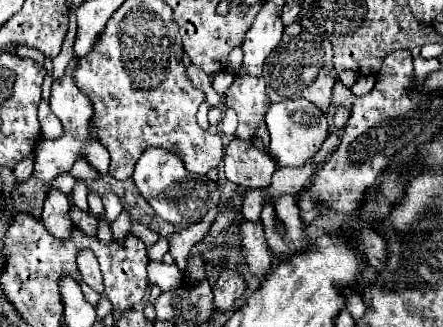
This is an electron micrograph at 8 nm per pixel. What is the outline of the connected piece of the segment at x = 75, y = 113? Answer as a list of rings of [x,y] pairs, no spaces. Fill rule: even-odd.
[[[64,74],[62,78],[54,80],[54,84],[52,84],[52,96],[50,96],[50,108],[61,121],[64,134],[58,140],[38,140],[36,142],[36,146],[34,146],[36,160],[34,160],[34,172],[32,172],[32,176],[38,178],[38,180],[42,180],[42,182],[46,182],[46,184],[52,184],[52,180],[58,174],[70,172],[70,168],[74,164],[74,158],[78,158],[80,154],[84,154],[88,158],[88,162],[100,172],[100,176],[106,176],[108,174],[108,166],[110,166],[110,154],[88,132],[88,122],[90,122],[90,116],[92,116],[92,104],[76,88],[76,82],[72,80],[72,74]]]

